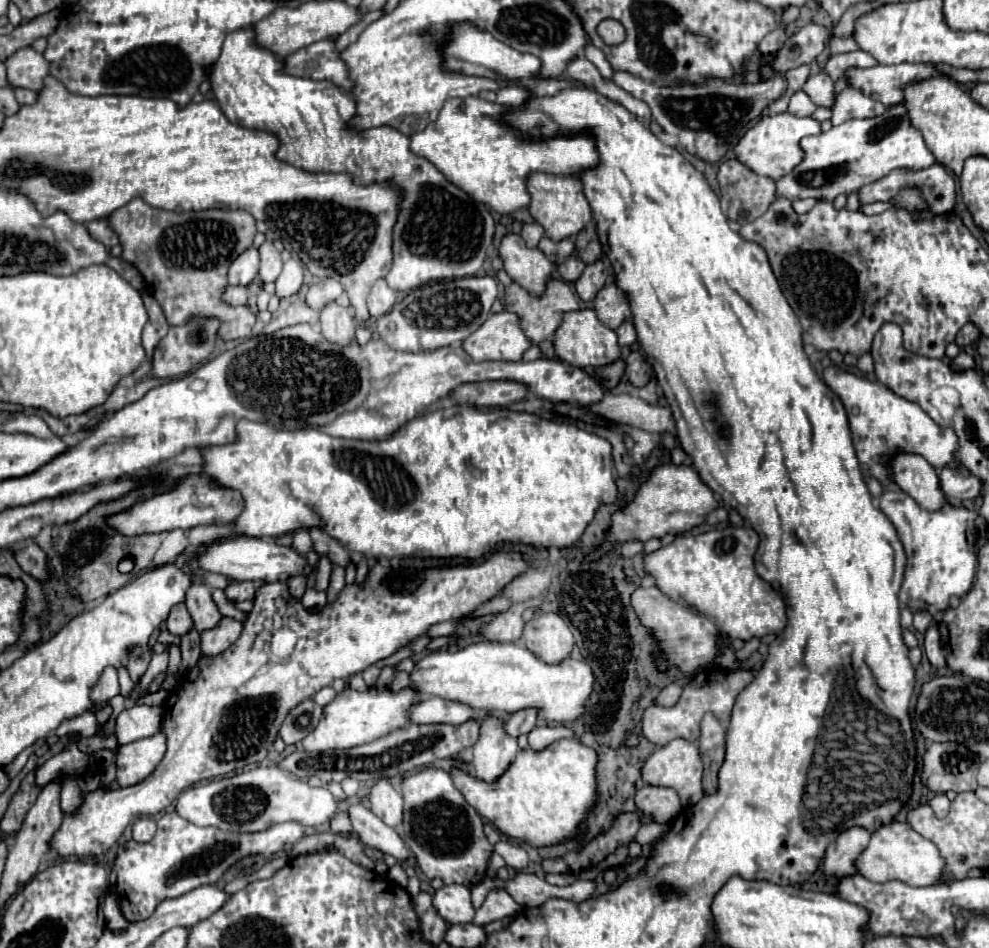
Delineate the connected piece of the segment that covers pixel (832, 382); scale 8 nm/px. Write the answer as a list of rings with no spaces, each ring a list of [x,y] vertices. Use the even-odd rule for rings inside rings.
[[[827,367],[823,371],[823,381],[841,399],[847,411],[853,447],[857,451],[859,461],[871,465],[869,474],[877,477],[883,485],[891,481],[887,463],[891,453],[897,453],[899,449],[907,453],[923,455],[933,467],[947,467],[947,465],[955,467],[955,461],[953,461],[953,453],[957,451],[955,431],[941,429],[917,403],[911,403],[895,395],[893,391],[889,391],[885,385],[877,381],[857,377],[839,367]]]

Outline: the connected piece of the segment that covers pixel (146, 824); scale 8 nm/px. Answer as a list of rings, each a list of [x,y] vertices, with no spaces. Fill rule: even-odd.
[[[141,817],[135,821],[133,825],[133,839],[139,841],[139,843],[145,843],[145,841],[151,841],[151,837],[155,835],[157,831],[157,825],[153,819],[149,817]]]

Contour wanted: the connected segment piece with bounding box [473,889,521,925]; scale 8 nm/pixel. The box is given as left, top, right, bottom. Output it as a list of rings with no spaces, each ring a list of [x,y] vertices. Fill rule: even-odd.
[[[495,889],[487,895],[483,905],[477,909],[473,923],[475,925],[487,925],[491,921],[503,919],[503,917],[513,917],[521,911],[521,907],[511,899],[511,895],[503,889]]]

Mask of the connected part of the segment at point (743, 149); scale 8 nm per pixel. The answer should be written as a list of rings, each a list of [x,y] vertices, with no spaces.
[[[779,113],[779,115],[767,115],[761,117],[733,147],[737,161],[747,165],[753,173],[771,177],[771,179],[781,179],[787,175],[795,165],[801,163],[803,151],[799,149],[799,141],[807,135],[817,135],[821,133],[819,121],[811,117],[793,117],[791,113]]]

